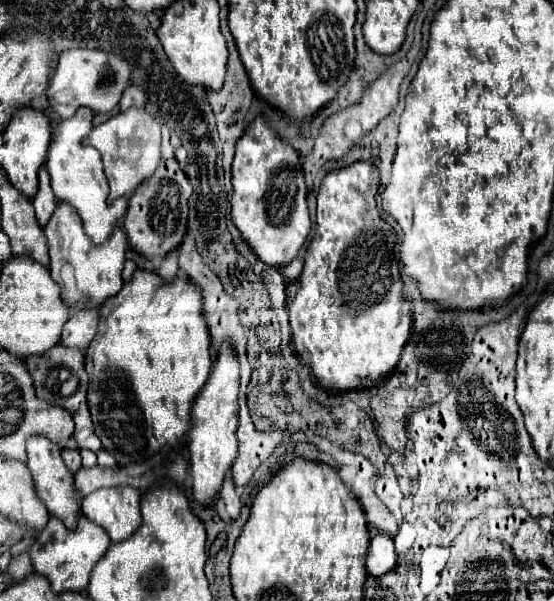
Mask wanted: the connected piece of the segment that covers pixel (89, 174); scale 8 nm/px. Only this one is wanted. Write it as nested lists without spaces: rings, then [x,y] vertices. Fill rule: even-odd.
[[[76,111],[74,117],[60,121],[54,133],[54,141],[50,143],[48,149],[46,167],[50,173],[50,185],[56,195],[56,201],[68,203],[80,215],[84,231],[90,237],[90,241],[94,245],[100,245],[112,235],[114,227],[124,217],[128,203],[124,199],[124,207],[108,205],[110,189],[108,189],[108,179],[102,171],[102,159],[94,147],[82,145],[82,139],[86,139],[86,135],[92,131],[92,117],[94,117],[92,111]]]

